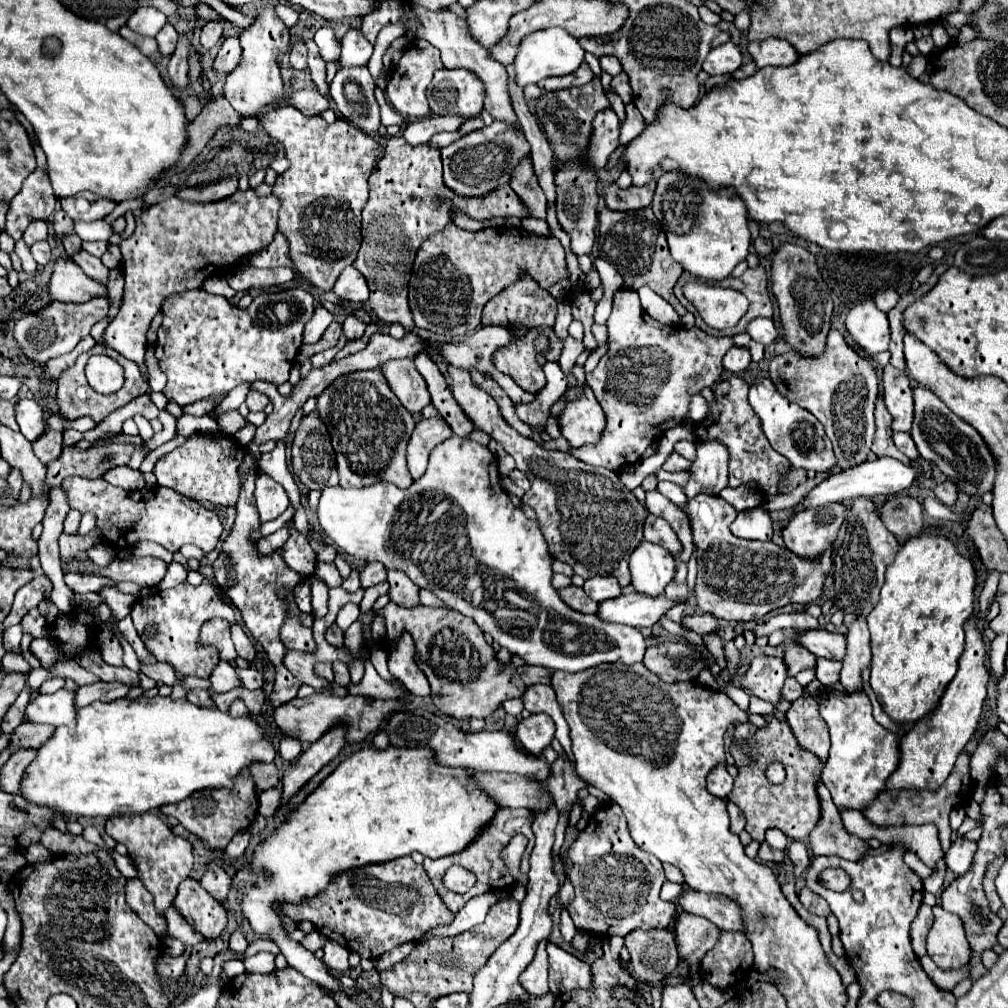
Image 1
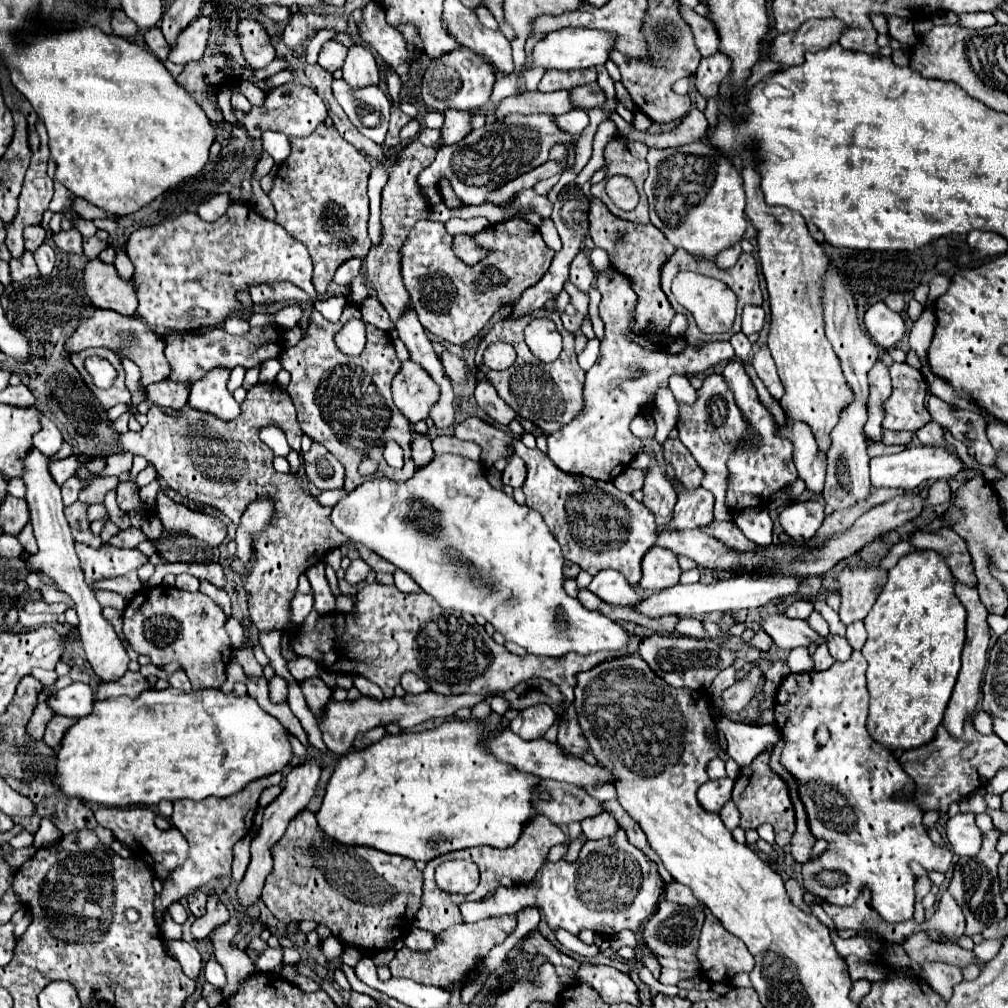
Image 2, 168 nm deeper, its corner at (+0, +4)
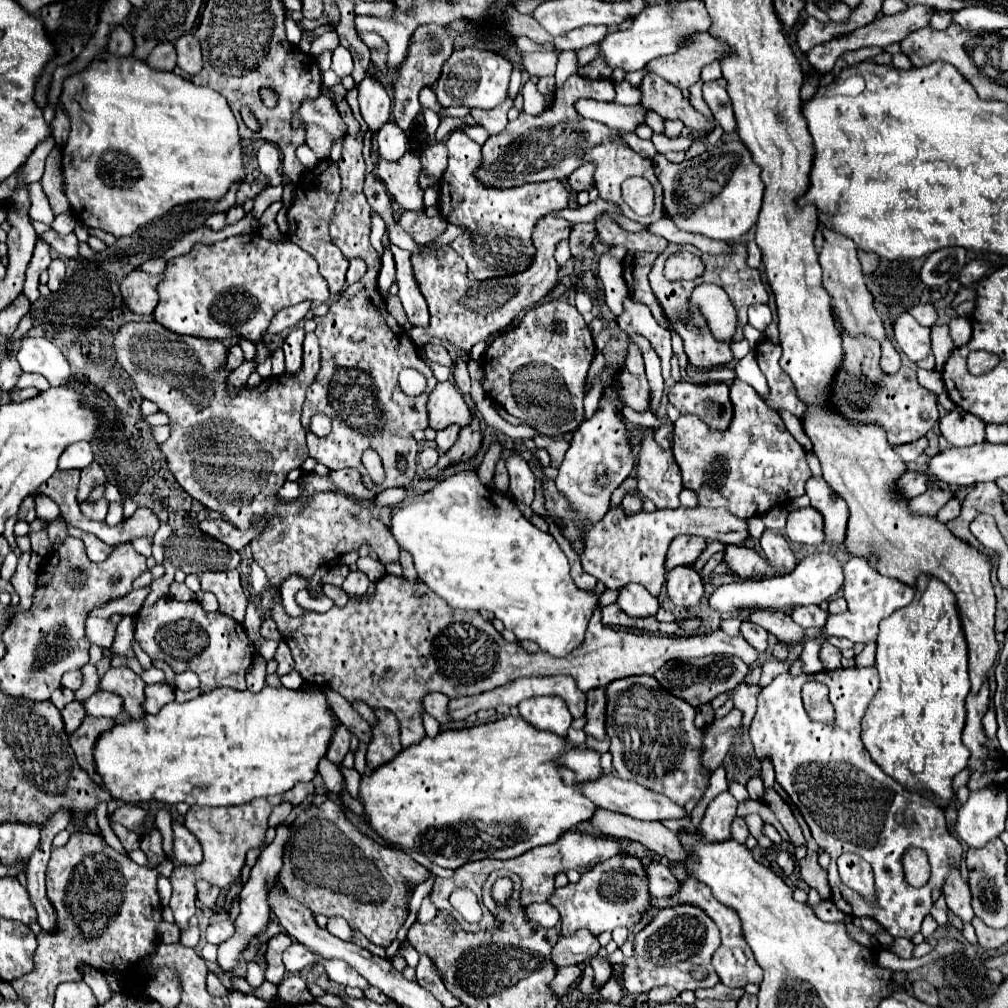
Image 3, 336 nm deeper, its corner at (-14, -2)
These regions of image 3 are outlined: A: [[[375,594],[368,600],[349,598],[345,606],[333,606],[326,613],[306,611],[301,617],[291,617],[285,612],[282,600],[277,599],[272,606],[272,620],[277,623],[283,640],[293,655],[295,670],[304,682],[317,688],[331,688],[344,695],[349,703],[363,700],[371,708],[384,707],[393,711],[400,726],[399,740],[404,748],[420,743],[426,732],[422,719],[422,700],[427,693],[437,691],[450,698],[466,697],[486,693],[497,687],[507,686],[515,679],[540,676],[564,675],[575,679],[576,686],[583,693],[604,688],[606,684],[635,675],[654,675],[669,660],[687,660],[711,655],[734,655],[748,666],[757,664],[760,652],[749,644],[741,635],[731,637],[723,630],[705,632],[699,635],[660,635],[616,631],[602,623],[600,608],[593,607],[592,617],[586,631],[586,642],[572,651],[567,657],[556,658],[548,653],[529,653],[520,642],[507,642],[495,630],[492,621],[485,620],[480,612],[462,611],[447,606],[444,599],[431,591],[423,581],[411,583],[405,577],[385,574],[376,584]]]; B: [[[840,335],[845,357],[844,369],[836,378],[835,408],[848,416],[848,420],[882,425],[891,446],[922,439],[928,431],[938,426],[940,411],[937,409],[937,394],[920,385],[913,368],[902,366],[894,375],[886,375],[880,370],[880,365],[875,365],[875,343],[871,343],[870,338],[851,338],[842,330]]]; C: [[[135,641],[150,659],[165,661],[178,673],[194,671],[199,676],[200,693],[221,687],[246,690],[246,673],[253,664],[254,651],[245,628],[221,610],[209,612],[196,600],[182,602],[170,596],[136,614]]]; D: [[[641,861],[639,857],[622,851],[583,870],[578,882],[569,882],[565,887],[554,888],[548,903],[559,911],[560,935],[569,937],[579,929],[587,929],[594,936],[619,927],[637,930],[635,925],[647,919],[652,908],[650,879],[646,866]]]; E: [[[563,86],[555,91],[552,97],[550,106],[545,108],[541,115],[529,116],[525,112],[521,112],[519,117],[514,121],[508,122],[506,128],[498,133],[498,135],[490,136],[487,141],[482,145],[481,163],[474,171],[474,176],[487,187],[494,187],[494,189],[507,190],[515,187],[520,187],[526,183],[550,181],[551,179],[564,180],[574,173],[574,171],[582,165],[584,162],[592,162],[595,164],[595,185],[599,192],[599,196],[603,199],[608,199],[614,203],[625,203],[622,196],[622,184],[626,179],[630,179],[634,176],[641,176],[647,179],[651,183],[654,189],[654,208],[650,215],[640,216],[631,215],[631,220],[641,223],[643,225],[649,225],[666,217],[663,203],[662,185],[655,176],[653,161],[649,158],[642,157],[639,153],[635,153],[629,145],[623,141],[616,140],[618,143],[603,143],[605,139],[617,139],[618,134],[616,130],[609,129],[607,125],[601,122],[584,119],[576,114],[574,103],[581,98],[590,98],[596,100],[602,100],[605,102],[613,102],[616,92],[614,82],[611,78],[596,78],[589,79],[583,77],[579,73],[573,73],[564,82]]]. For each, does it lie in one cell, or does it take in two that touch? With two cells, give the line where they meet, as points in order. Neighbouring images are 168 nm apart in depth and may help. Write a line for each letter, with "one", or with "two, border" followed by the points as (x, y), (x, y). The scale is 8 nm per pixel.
A: one
B: one
C: one
D: one
E: one

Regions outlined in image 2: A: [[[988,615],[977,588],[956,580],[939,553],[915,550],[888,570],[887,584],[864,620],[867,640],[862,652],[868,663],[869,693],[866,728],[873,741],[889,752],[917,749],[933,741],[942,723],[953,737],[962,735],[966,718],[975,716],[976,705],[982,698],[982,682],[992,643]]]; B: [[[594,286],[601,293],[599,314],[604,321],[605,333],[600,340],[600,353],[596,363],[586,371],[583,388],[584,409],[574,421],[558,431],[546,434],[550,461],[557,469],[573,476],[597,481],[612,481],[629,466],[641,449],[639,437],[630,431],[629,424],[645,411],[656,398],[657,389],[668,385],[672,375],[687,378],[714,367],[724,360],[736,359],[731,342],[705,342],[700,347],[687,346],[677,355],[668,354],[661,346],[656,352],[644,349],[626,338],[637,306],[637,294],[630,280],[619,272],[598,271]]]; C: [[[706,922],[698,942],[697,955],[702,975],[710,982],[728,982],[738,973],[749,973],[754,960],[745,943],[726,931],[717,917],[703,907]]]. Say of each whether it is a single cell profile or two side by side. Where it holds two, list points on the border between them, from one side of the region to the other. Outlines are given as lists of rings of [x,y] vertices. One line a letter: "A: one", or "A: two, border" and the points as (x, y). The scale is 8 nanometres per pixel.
A: two, border (955, 579), (955, 594), (966, 613), (965, 633), (961, 664), (943, 722)
B: one
C: one

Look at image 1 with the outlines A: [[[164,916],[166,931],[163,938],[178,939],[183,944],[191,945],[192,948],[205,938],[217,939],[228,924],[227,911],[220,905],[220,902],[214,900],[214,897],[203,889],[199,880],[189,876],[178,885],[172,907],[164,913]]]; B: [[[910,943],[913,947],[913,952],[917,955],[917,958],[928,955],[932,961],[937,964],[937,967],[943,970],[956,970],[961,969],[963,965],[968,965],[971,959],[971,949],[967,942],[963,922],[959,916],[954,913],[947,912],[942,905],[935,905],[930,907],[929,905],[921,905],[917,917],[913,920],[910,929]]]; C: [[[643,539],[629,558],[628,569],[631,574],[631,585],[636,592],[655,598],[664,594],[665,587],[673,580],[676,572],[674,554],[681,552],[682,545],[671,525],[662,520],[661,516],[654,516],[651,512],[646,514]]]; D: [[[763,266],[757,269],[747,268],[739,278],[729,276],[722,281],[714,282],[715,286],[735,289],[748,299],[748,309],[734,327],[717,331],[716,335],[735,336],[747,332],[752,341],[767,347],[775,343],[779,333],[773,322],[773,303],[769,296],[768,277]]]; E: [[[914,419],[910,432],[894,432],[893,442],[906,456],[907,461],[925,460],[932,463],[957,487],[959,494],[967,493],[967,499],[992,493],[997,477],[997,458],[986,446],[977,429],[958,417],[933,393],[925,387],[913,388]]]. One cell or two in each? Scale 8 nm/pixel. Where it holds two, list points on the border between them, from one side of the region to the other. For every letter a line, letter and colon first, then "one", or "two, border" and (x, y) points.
A: two, border (172, 907), (187, 923), (204, 938)
B: two, border (932, 907), (933, 923), (925, 937), (925, 949), (928, 954)
C: two, border (643, 540), (663, 546), (673, 554)
D: two, border (771, 318), (763, 316), (755, 318), (748, 324), (745, 329), (746, 331)
E: two, border (910, 432), (909, 435), (921, 458)

